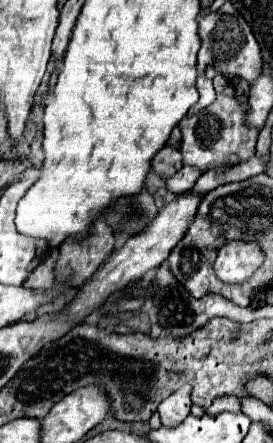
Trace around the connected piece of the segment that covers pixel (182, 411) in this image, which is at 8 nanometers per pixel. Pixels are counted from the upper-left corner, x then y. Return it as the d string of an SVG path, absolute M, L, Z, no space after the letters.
M183 386L159 404L161 422L165 426L177 426L189 416L189 408L191 408L189 390L191 390L191 386Z

